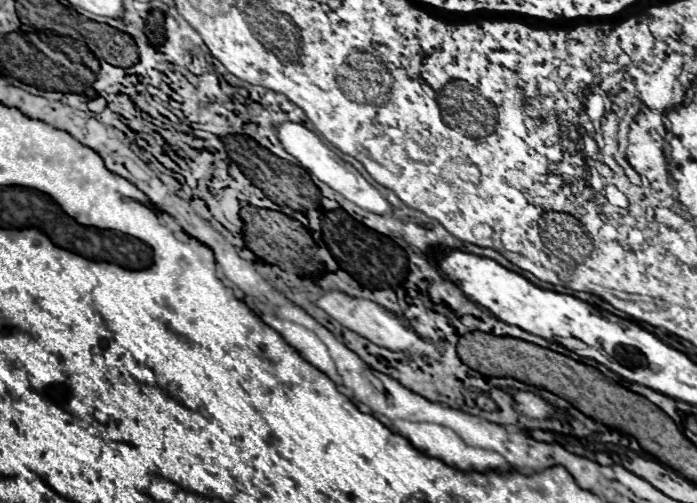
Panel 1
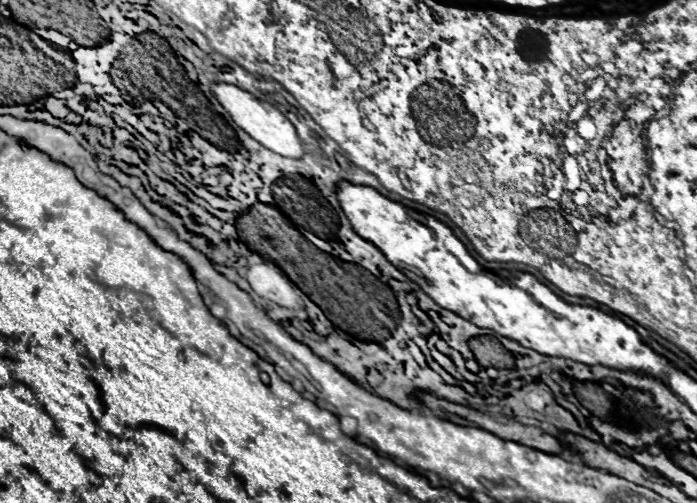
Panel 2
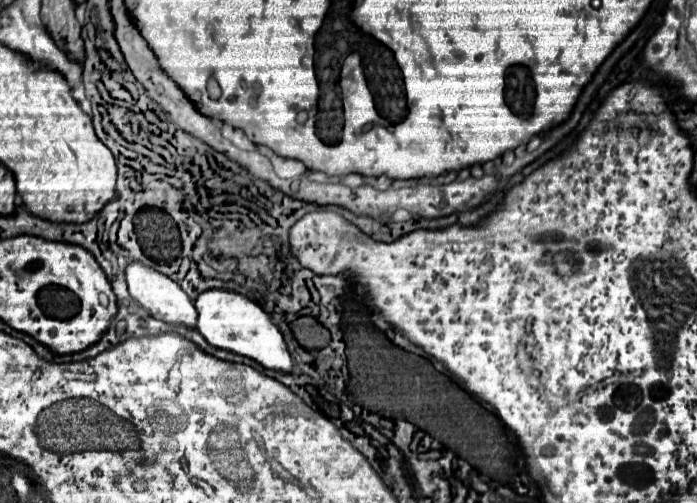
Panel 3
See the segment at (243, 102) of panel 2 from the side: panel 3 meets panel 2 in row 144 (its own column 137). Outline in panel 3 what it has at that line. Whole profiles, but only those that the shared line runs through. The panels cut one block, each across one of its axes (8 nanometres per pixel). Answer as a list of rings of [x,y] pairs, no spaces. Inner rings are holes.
[[[130,262],[126,268],[126,280],[128,280],[128,288],[132,298],[144,308],[148,310],[148,314],[156,320],[162,320],[166,324],[176,324],[176,326],[186,326],[186,328],[196,328],[196,320],[198,320],[198,312],[192,304],[192,300],[186,296],[186,292],[182,292],[182,288],[170,280],[168,276],[162,276],[158,270],[154,268],[146,268],[144,264],[138,262]]]

